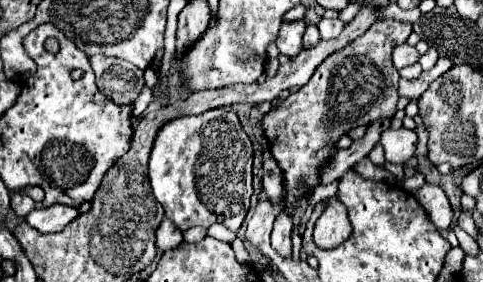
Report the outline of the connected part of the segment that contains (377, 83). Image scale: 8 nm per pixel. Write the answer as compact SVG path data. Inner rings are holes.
M395 19L377 21L353 43L329 55L329 59L317 67L305 87L301 87L297 93L291 93L265 115L263 129L269 141L269 149L279 169L283 171L285 199L281 203L281 213L275 217L271 233L271 245L283 257L291 257L293 213L297 201L321 185L321 169L337 151L339 137L347 135L355 127L371 125L377 119L395 115L395 105L399 99L399 73L393 67L391 51L395 43L405 43L409 33L411 23Z

